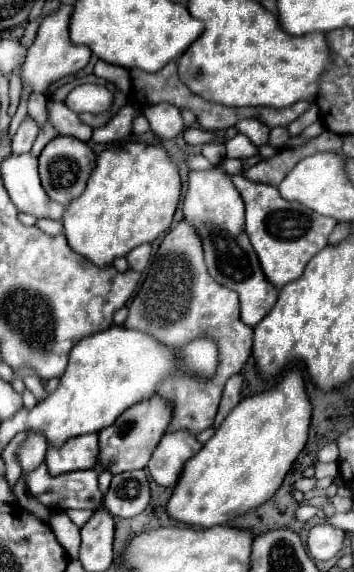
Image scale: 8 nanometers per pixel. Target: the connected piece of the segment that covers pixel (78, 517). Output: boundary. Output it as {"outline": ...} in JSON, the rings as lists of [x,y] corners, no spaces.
{"outline":[[[69,509],[66,510],[67,515],[71,518],[71,520],[78,526],[78,528],[82,528],[84,524],[89,520],[93,511],[92,510],[75,510]]]}

